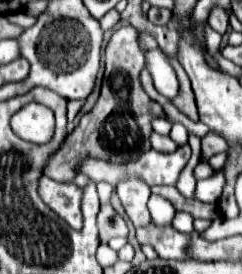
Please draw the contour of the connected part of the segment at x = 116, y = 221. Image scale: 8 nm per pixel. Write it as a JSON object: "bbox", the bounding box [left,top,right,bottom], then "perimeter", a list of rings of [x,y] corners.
{"bbox":[98,204,128,244],"perimeter":[[[110,204],[100,206],[98,230],[100,230],[100,242],[102,244],[108,244],[108,240],[114,238],[114,236],[124,236],[126,238],[126,234],[128,234],[126,222],[112,210]]]}

